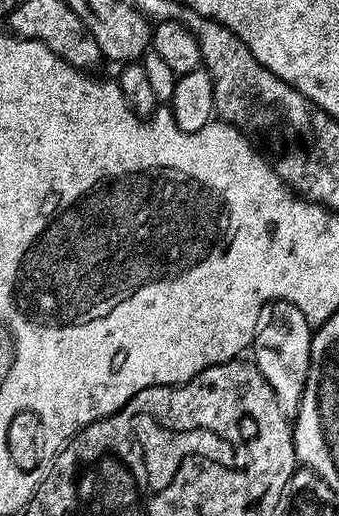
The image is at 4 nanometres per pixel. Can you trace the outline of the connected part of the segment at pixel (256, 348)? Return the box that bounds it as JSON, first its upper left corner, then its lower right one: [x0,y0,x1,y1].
[251,300,313,420]

